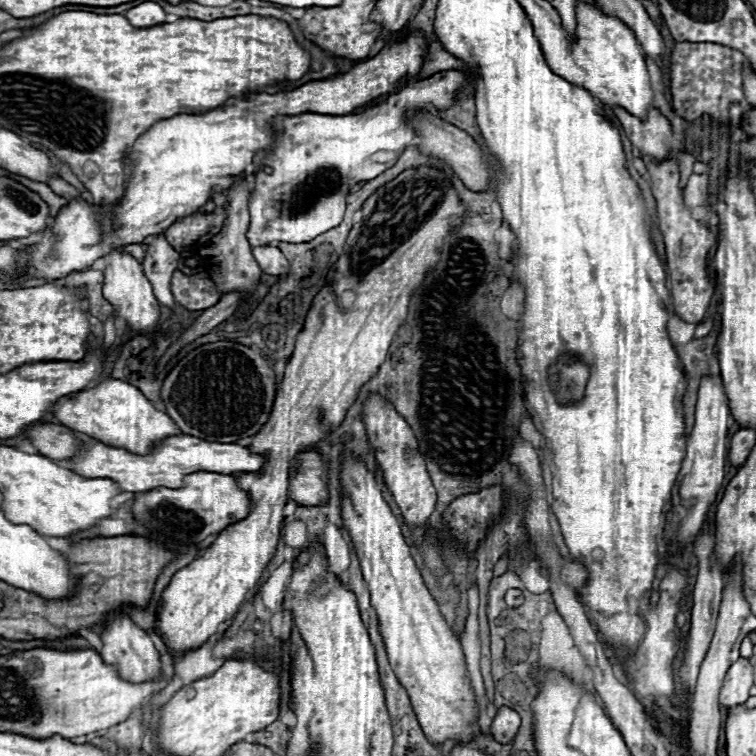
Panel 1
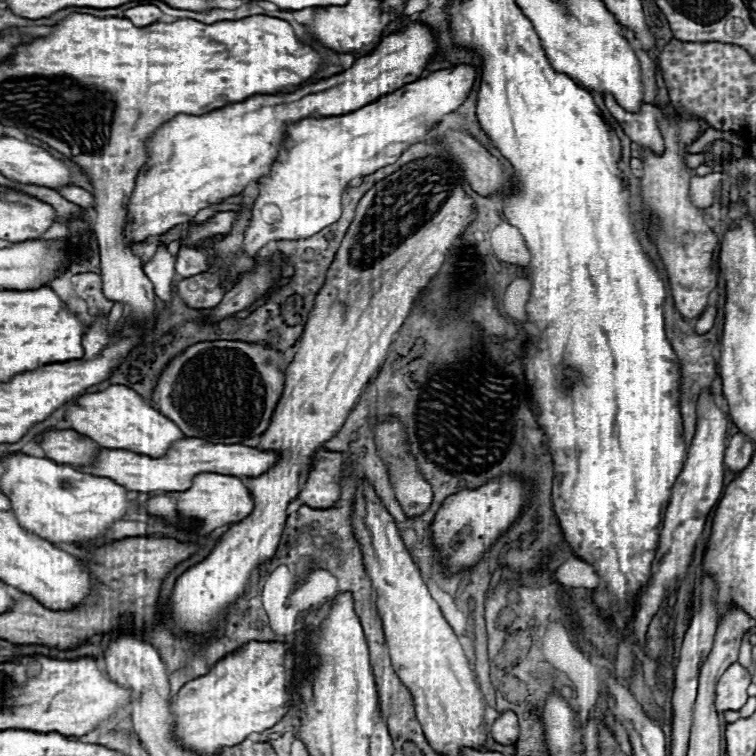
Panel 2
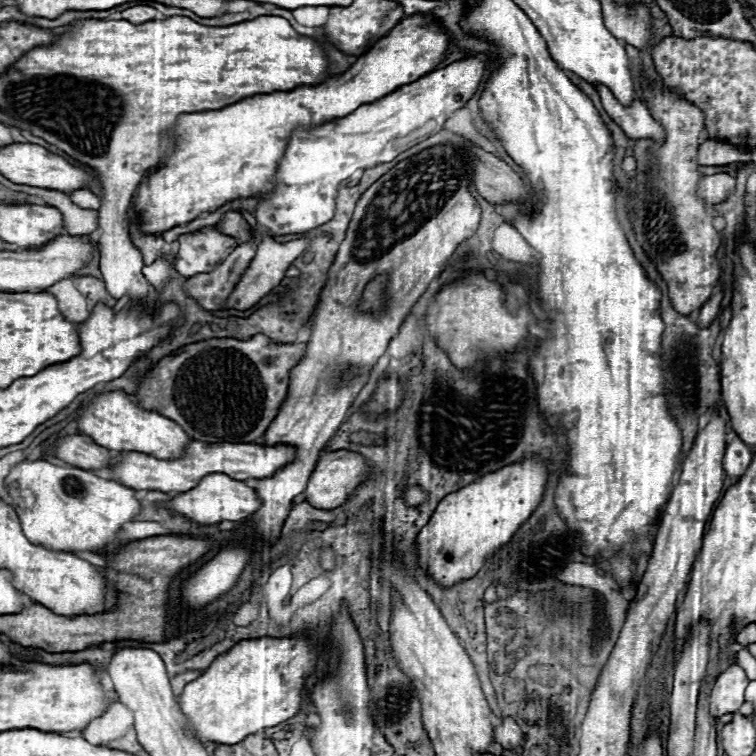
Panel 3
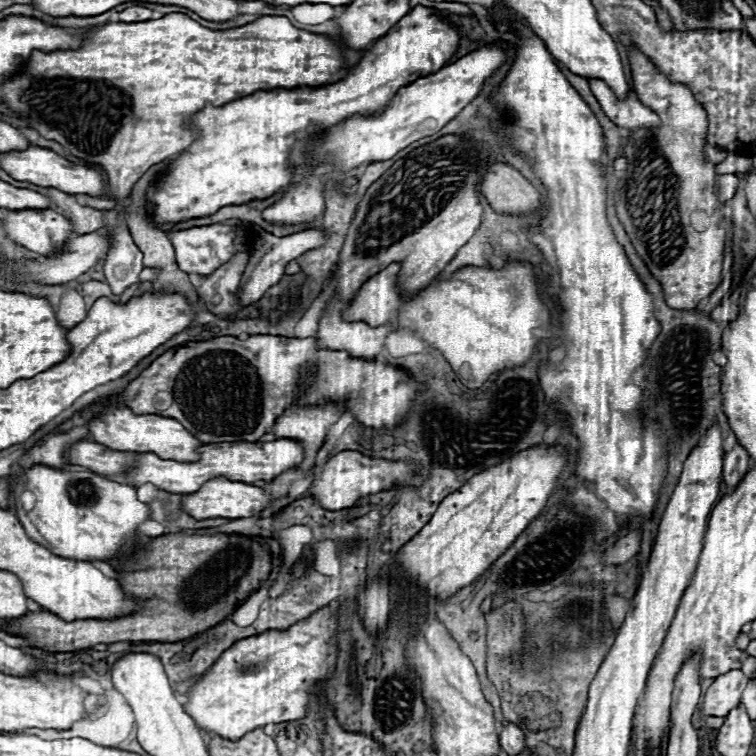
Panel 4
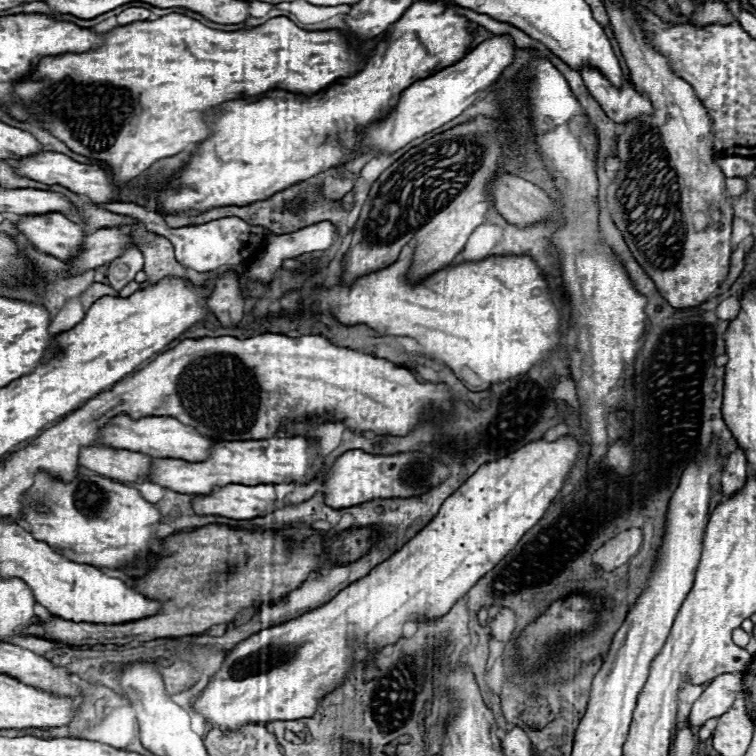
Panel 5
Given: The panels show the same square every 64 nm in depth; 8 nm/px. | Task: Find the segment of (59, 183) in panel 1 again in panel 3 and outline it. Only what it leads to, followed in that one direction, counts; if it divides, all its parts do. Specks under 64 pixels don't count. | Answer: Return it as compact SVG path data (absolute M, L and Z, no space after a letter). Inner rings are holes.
M74 190L74 192L70 192L70 200L74 204L78 204L80 208L90 208L90 210L98 210L100 208L98 196L94 196L90 190Z

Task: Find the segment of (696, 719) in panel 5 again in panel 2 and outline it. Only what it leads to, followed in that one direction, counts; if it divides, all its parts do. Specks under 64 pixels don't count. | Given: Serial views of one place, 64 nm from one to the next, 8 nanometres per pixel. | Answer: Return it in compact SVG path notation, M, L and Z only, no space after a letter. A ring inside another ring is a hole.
M732 664L716 686L716 710L740 710L748 700L750 672L742 664Z

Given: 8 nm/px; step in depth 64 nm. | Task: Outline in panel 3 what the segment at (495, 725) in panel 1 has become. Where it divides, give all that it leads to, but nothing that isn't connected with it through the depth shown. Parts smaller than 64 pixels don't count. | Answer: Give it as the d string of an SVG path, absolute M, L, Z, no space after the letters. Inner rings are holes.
M506 716L496 728L494 728L494 738L498 744L502 744L504 748L518 748L520 740L522 740L522 732L518 728L518 724L514 722L512 716Z

